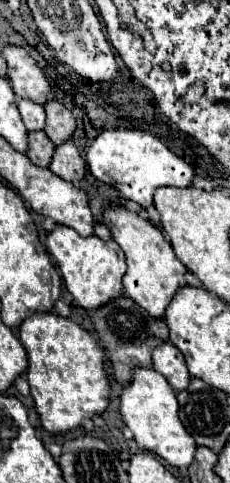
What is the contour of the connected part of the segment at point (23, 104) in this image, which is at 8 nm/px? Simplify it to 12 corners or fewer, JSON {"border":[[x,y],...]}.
{"border":[[18,99],[18,111],[28,131],[44,129],[44,107]]}

